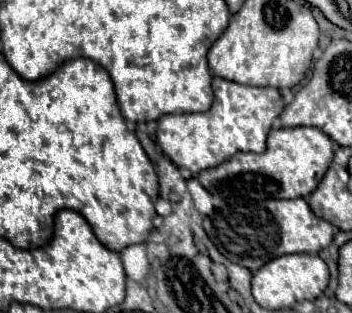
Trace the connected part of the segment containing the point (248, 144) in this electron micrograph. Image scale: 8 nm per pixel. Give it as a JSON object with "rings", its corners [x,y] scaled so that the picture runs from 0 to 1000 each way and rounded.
{"rings":[[[605,249],[605,294],[611,294],[611,326],[605,326],[599,351],[588,351],[588,358],[474,364],[474,371],[452,377],[452,409],[446,409],[452,466],[491,511],[497,530],[531,537],[548,562],[560,562],[571,543],[634,524],[634,511],[651,511],[673,486],[753,486],[759,428],[776,409],[776,383],[798,364],[798,351],[810,339],[787,281],[719,281],[719,275],[690,275],[673,262],[634,256],[634,249]]]}

